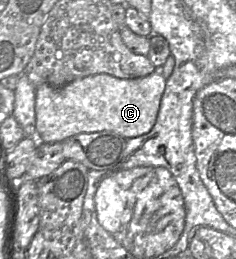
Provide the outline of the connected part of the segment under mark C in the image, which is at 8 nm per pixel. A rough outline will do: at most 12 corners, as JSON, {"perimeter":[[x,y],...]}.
{"perimeter":[[161,68],[36,88],[36,138],[61,143],[156,123]]}

